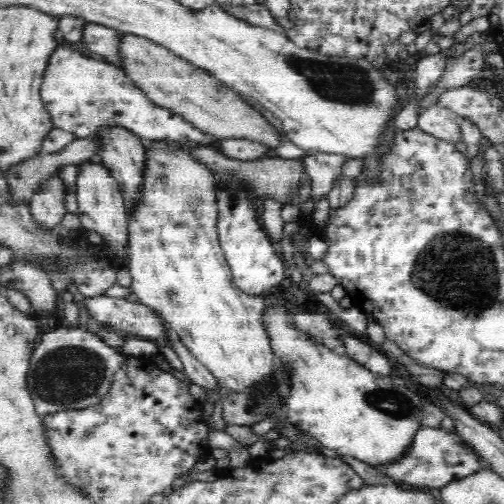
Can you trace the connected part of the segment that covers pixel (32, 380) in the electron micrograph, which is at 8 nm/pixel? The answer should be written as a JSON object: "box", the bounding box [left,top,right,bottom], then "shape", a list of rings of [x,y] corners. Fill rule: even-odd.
{"box":[26,326,125,418],"shape":[[[82,326],[58,328],[40,338],[30,356],[26,388],[35,402],[39,418],[60,411],[80,410],[98,404],[114,382],[115,370],[122,365],[125,355],[109,346],[100,336]]]}

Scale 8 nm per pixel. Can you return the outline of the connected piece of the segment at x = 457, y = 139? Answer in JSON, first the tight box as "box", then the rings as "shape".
{"box":[417,103,465,152],"shape":[[[435,103],[428,108],[422,108],[420,112],[417,112],[417,115],[417,127],[420,130],[433,133],[434,136],[457,145],[464,152],[465,144],[457,122],[459,114],[450,108],[442,108]]]}

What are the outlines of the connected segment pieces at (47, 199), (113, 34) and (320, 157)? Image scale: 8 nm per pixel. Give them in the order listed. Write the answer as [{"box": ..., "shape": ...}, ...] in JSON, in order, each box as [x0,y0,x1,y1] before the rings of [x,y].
[{"box":[29,173,67,230],"shape":[[[55,173],[39,185],[39,190],[31,199],[29,206],[33,217],[45,230],[60,224],[61,219],[67,214],[65,207],[67,192],[61,178],[57,178]]]},{"box":[79,23,122,65],"shape":[[[86,23],[83,28],[82,38],[79,40],[84,48],[100,54],[106,58],[107,64],[121,65],[120,40],[122,32],[114,28],[108,28],[102,24]]]},{"box":[304,152,347,204],"shape":[[[330,152],[307,154],[304,158],[311,179],[311,199],[318,204],[320,198],[327,198],[334,180],[341,175],[342,165],[347,161],[344,155]]]}]

